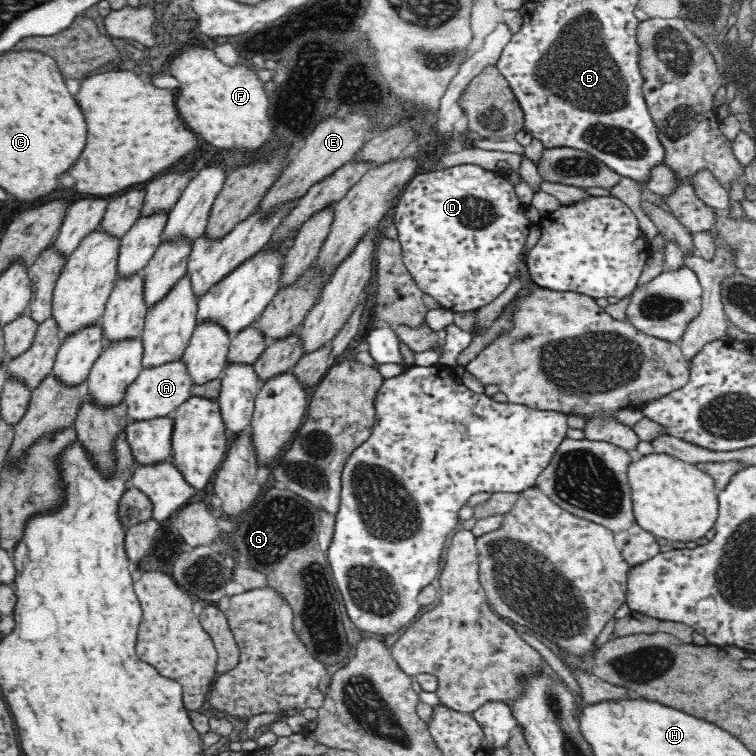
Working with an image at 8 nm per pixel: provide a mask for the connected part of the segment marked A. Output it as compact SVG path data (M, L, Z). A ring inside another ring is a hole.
M176 358L176 360L160 366L142 368L138 378L128 386L125 392L124 400L127 406L127 417L131 421L148 421L152 418L174 414L182 403L191 398L192 384L192 377L183 358Z

